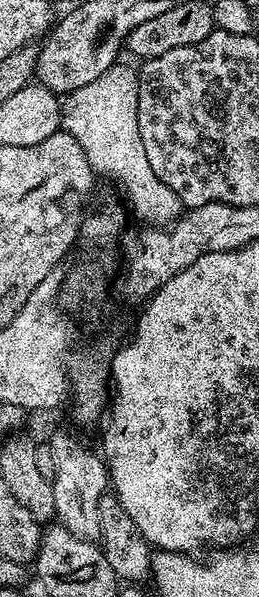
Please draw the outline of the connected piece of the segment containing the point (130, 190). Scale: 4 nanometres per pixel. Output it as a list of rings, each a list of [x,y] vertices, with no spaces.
[[[116,62],[99,79],[66,95],[61,102],[60,129],[65,130],[69,135],[74,136],[75,140],[78,140],[94,173],[101,175],[106,172],[113,181],[119,182],[134,214],[145,221],[142,223],[163,228],[180,218],[184,213],[185,207],[179,200],[179,196],[176,196],[175,192],[172,192],[171,188],[168,188],[167,184],[160,180],[159,176],[152,171],[151,164],[148,163],[147,150],[139,133],[138,82],[135,66],[131,67],[123,62]]]

